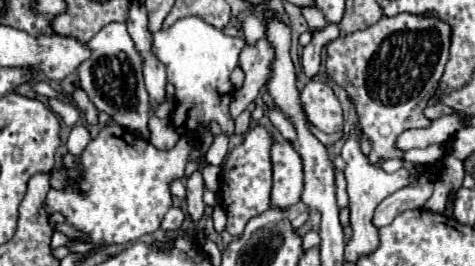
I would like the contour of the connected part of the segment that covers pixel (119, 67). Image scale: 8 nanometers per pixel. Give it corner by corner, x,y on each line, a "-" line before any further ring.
112,22
104,26
90,42
88,48
92,50
92,58
88,62
80,64
78,78
82,90
90,96
92,104
100,110
106,112
108,116
114,118
116,124
122,128
130,130
132,134
142,136
144,140
150,138
148,130
148,118
150,118
150,96
144,88
142,80
142,66
140,66
140,56
136,54
134,42
128,34
126,24
122,22

